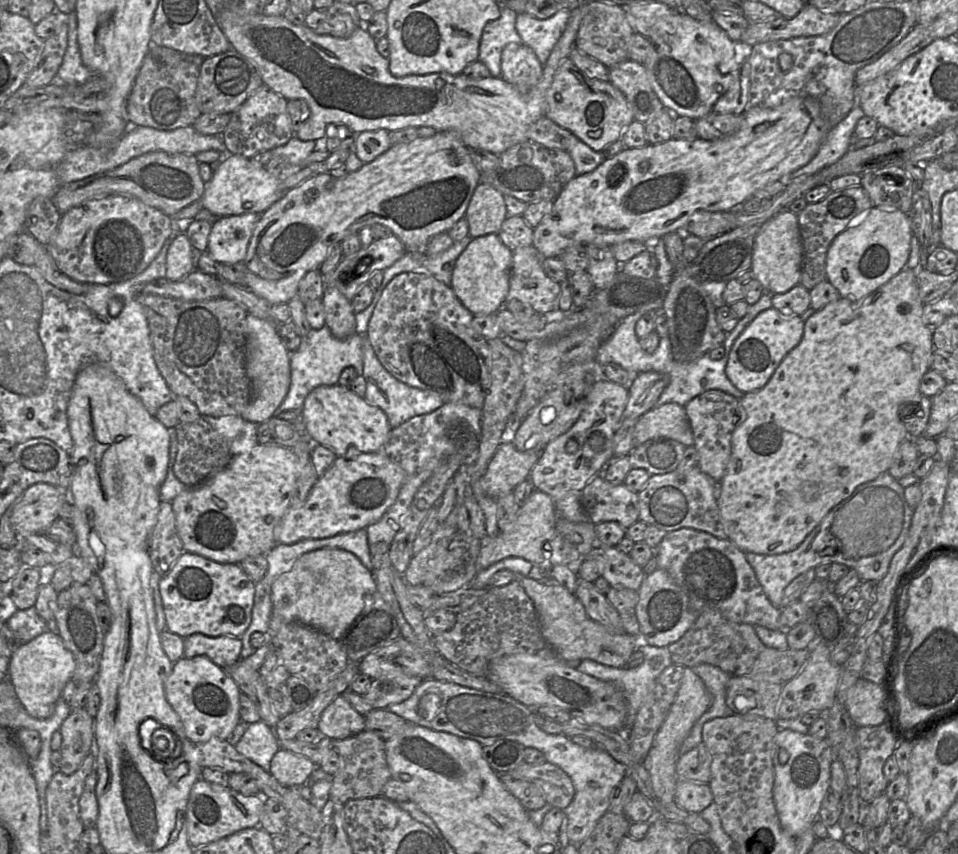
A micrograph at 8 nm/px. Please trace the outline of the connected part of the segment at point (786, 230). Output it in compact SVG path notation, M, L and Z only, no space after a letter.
M783 209L763 223L754 239L751 271L770 294L785 293L800 284L803 246L799 231L798 215Z

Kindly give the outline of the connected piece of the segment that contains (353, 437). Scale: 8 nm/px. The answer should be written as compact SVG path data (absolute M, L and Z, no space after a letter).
M322 385L313 389L305 398L300 412L306 434L316 444L330 448L336 456L347 452L374 453L383 450L391 427L386 414L369 404L364 397L341 385Z

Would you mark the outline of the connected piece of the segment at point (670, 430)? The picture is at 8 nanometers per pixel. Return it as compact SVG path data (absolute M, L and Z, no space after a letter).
M666 403L653 407L637 419L633 439L637 447L654 438L669 438L693 446L692 428L685 407L677 403Z

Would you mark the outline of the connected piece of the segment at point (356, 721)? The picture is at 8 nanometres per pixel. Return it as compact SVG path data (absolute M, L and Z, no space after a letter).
M338 696L323 711L317 729L331 740L346 739L365 730L365 719L344 696Z

